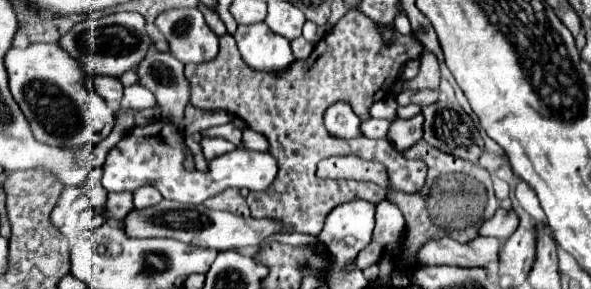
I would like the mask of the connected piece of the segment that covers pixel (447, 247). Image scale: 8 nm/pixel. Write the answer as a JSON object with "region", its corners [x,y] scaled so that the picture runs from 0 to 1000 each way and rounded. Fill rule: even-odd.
{"region":[[[766,824],[726,830],[702,879],[706,920],[777,920],[777,927],[817,927],[841,900],[841,824],[800,824],[790,844],[777,844]]]}

